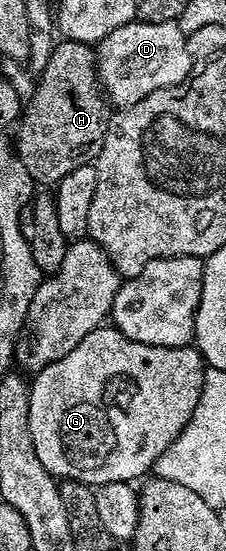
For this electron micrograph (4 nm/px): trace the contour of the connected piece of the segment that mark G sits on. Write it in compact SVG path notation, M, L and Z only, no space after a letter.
M113 325L96 328L92 333L88 333L88 337L84 337L84 341L80 341L80 345L76 345L76 349L72 349L72 353L60 357L60 361L52 361L52 365L39 371L37 375L33 376L30 383L28 429L32 429L32 445L36 445L36 457L40 457L40 465L44 465L44 469L48 469L48 473L59 481L71 479L88 483L93 488L104 485L108 481L129 483L141 480L153 468L154 462L162 456L164 449L168 449L168 445L172 445L172 441L176 441L176 437L182 432L184 425L188 425L188 421L196 409L196 401L200 401L200 393L206 380L207 370L206 360L198 352L197 346L144 345L140 341L132 341L128 337L124 337L124 333L120 333Z

